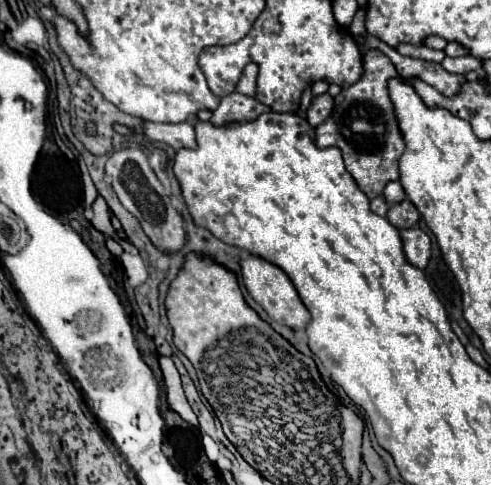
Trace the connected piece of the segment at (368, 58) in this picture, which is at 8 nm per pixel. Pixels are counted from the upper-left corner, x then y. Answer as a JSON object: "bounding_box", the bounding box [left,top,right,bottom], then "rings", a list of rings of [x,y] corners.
{"bounding_box":[315,49,403,199],"rings":[[[369,49],[365,53],[361,79],[355,81],[351,87],[341,89],[341,93],[335,97],[333,113],[319,127],[315,127],[315,145],[323,149],[339,147],[347,171],[369,199],[381,195],[389,181],[399,179],[397,165],[403,153],[403,137],[387,91],[387,81],[393,77],[399,75],[389,57],[385,57],[377,49]]]}

